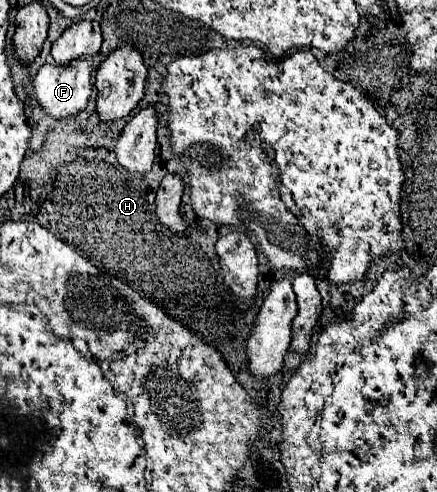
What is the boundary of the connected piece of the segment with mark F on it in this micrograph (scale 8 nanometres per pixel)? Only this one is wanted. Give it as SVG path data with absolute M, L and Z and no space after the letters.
M73 59L69 65L57 65L57 63L45 63L37 75L33 77L35 85L35 95L37 101L45 107L45 111L55 117L55 119L65 119L75 115L77 111L85 109L87 99L91 97L93 91L93 81L91 81L91 65L87 59Z

